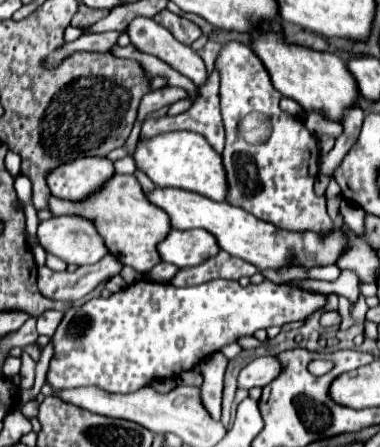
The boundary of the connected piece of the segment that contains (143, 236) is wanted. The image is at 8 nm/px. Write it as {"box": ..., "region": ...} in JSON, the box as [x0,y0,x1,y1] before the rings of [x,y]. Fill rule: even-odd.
{"box":[48,175,168,273],"region":[[[112,175],[108,179],[108,183],[104,183],[104,187],[100,187],[98,191],[94,191],[92,195],[88,195],[82,201],[66,201],[66,199],[58,199],[54,195],[48,197],[48,209],[54,217],[60,215],[76,215],[76,217],[84,217],[88,221],[92,221],[96,225],[98,235],[104,239],[104,245],[108,249],[110,255],[116,255],[116,259],[124,265],[130,265],[132,269],[136,269],[138,273],[148,273],[156,263],[160,263],[160,255],[156,251],[156,243],[160,243],[168,233],[168,215],[164,215],[164,211],[152,207],[152,203],[148,203],[148,199],[144,199],[144,191],[136,179],[136,175]]]}

